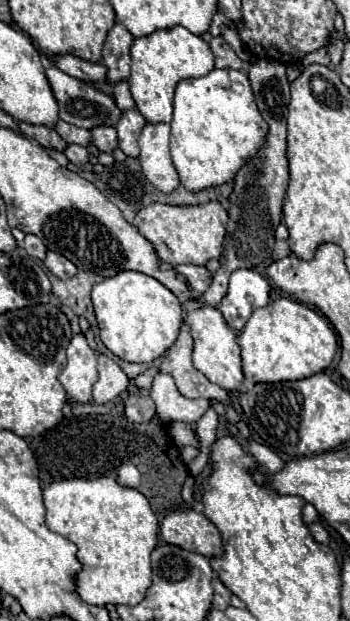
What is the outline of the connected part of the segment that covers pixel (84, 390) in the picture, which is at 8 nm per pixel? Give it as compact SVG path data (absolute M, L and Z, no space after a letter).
M74 335L68 347L68 363L60 373L60 383L70 399L88 403L92 401L92 385L96 379L96 353L88 347L84 335Z

